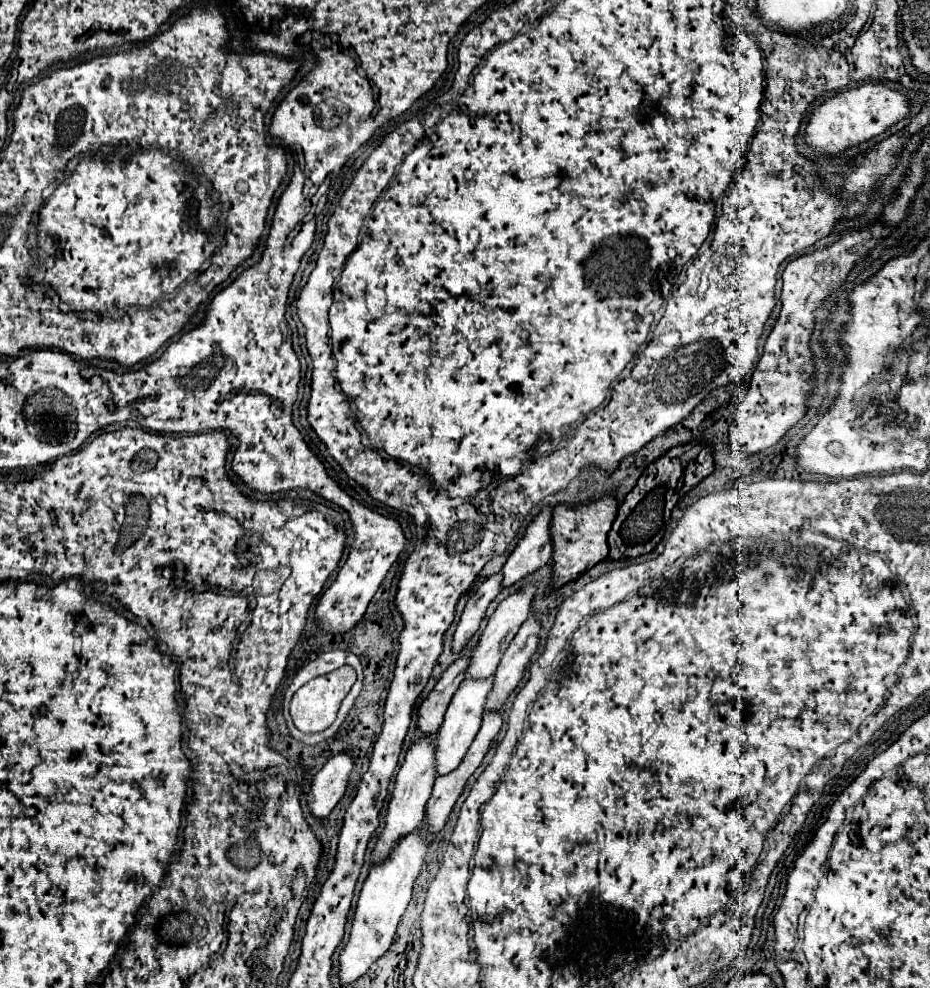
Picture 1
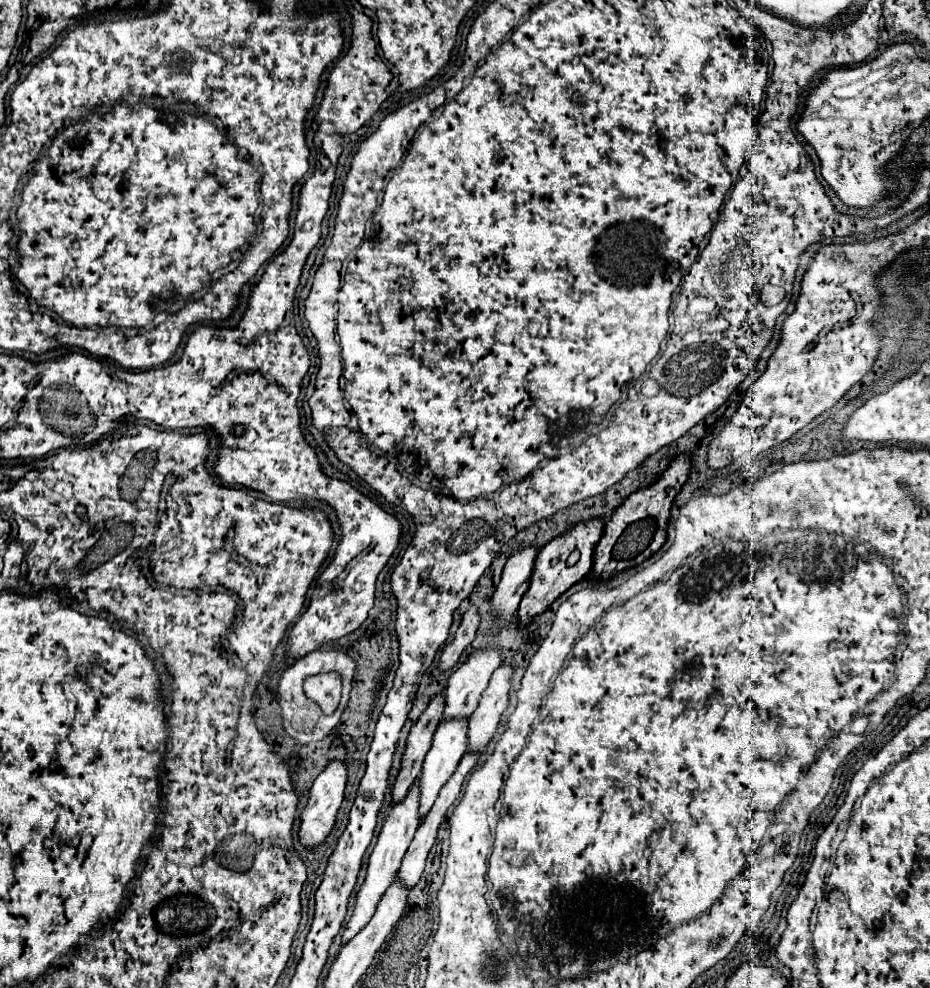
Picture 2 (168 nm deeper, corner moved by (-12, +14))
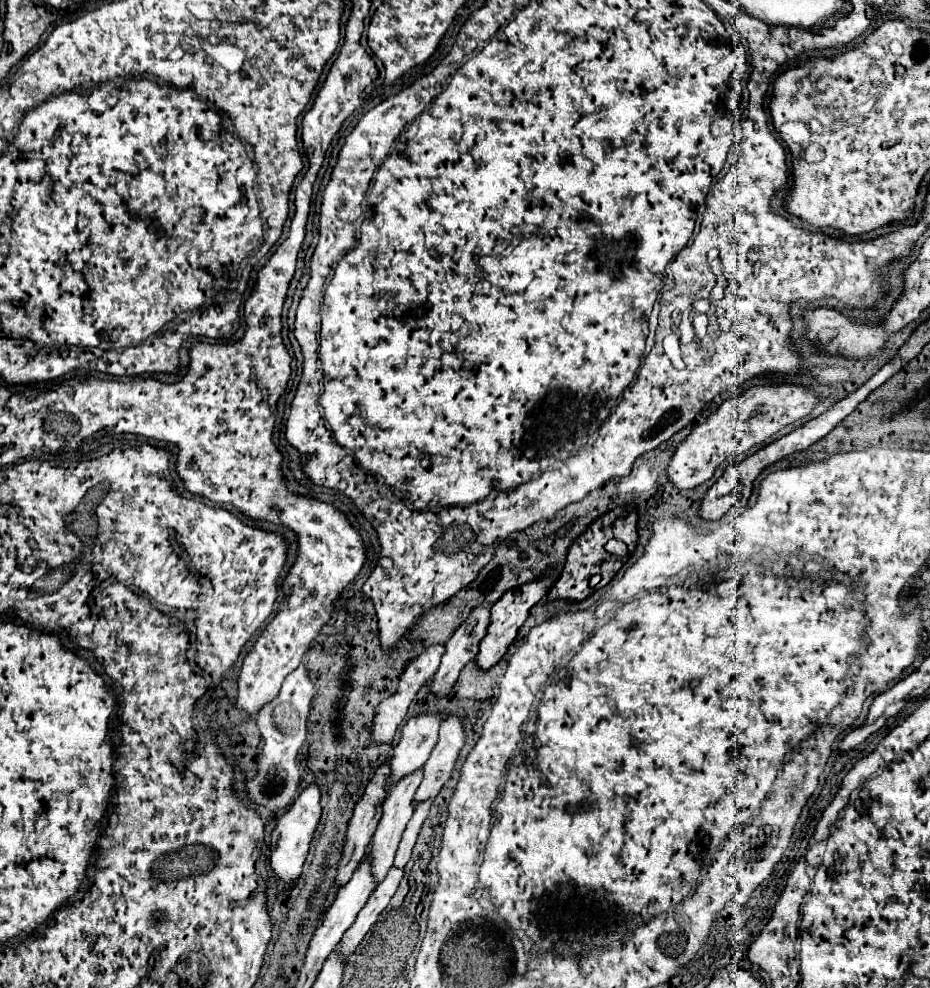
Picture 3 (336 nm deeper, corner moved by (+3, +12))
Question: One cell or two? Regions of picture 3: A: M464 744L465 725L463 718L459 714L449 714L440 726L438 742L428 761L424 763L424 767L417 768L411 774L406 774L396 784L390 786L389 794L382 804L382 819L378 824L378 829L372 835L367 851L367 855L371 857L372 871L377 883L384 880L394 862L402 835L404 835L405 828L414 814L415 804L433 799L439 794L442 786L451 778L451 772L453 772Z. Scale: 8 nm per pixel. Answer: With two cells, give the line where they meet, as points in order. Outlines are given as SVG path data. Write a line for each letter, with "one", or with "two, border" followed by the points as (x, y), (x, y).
A: two, border (423, 767), (423, 778), (415, 790), (413, 798), (414, 805)

